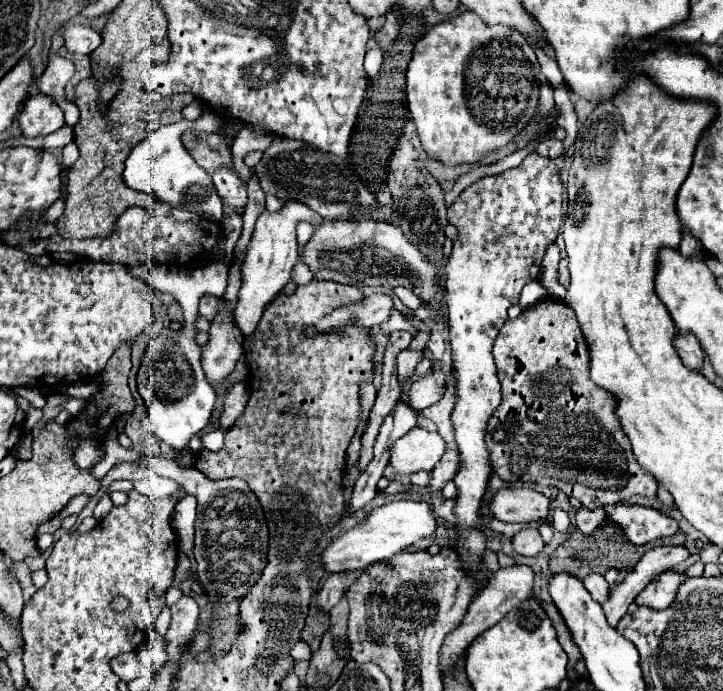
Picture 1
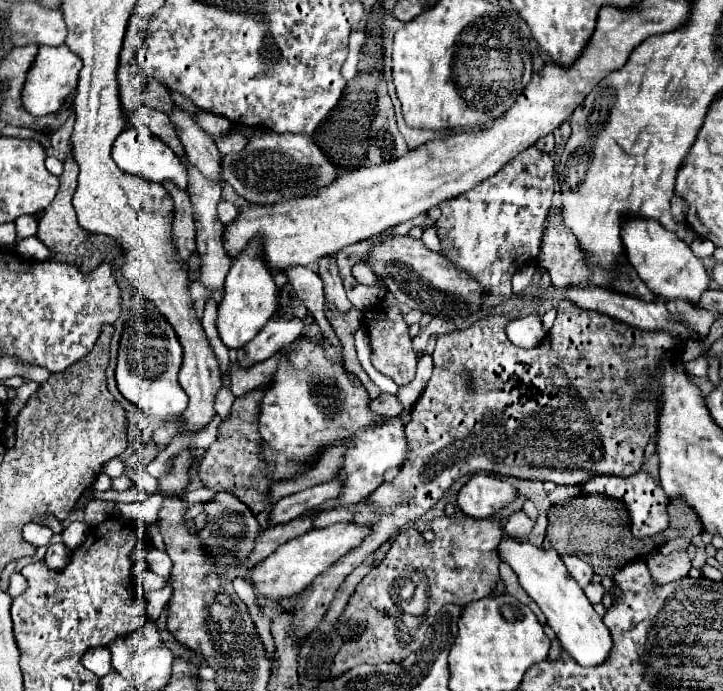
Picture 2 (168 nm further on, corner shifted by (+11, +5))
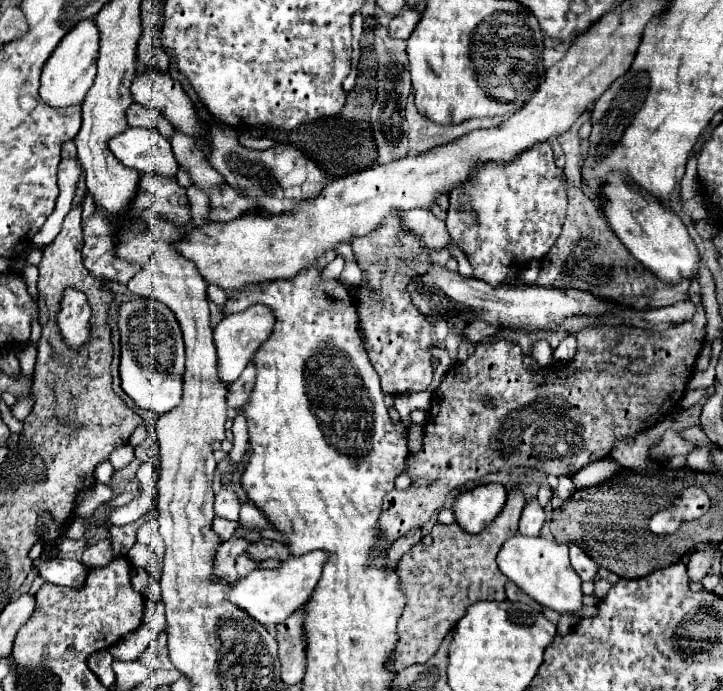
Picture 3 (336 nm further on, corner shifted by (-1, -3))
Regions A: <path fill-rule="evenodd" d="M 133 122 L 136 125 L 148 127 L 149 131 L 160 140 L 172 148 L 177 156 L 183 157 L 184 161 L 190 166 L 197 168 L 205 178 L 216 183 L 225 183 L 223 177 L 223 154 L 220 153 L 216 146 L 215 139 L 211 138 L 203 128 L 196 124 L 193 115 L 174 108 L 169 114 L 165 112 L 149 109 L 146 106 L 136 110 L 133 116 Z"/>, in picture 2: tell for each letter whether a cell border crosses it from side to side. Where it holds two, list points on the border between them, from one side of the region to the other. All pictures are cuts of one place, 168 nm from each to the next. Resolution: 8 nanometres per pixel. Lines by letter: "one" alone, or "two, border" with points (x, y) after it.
A: two, border (169, 114), (168, 116), (183, 146), (184, 157)

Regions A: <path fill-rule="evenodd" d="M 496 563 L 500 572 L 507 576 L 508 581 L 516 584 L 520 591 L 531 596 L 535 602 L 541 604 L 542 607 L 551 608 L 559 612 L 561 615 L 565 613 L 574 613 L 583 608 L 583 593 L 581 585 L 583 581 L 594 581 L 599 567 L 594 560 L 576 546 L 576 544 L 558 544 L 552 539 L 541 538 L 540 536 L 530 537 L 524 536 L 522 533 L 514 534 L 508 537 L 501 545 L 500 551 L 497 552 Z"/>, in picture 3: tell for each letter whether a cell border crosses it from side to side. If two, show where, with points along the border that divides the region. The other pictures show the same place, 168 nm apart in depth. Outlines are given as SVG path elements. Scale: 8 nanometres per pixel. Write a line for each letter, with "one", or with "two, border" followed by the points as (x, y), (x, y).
A: two, border (568, 545), (568, 559), (571, 567), (583, 580)

